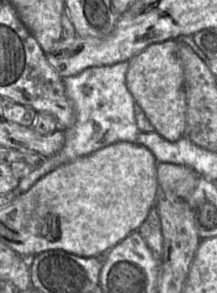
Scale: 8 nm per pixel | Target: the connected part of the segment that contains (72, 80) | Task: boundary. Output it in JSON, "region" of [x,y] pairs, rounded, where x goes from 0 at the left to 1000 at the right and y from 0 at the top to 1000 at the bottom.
{"region":[[[590,212],[410,229],[359,256],[295,266],[300,311],[346,379],[341,423],[286,440],[300,488],[276,515],[203,539],[189,563],[92,614],[78,669],[124,655],[194,604],[286,560],[442,519],[498,495],[581,481],[631,488],[645,454],[622,403],[622,341],[581,294]]]}

